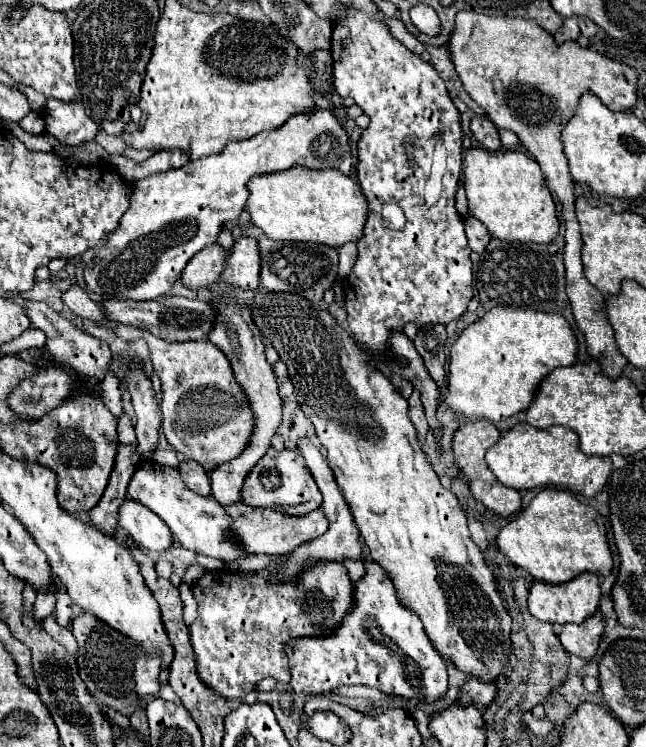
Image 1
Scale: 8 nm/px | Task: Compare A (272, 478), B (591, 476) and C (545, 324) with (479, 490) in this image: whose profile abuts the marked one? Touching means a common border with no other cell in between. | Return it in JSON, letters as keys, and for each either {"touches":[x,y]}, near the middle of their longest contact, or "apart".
{"A":"apart","B":{"touches":[492,471]},"C":{"touches":[480,418]}}

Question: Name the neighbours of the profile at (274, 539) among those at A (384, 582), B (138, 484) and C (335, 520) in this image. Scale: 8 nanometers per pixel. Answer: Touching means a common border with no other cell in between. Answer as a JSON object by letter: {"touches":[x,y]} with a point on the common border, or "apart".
{"A":"apart","B":{"touches":[230,534]},"C":{"touches":[311,539]}}

